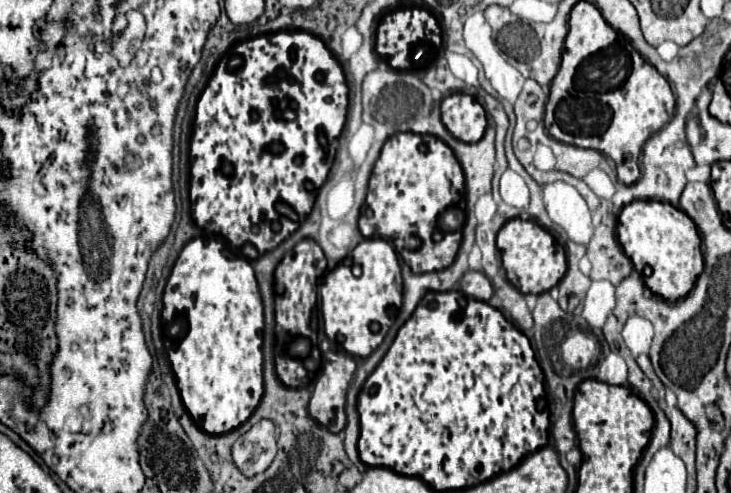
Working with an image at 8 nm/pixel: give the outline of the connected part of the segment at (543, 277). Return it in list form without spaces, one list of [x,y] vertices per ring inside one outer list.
[[[509,220],[497,234],[497,248],[501,250],[503,268],[509,282],[523,294],[549,292],[563,278],[567,270],[565,250],[555,242],[555,238],[543,230],[533,220]]]

